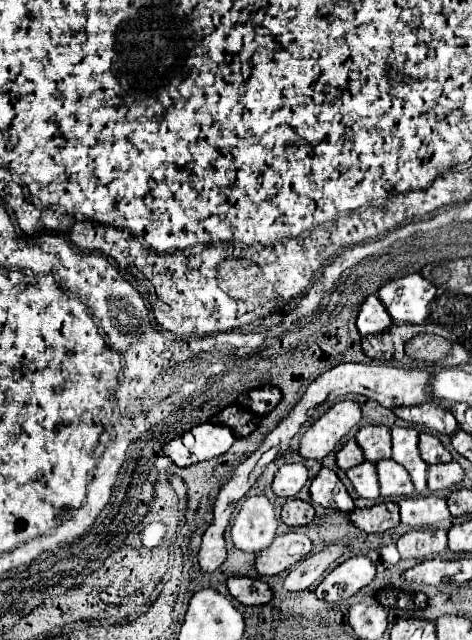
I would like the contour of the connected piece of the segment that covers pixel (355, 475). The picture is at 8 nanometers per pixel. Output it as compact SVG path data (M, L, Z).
M362 462L360 466L354 466L350 470L346 470L348 480L352 482L354 490L362 496L362 498L380 498L380 488L378 488L378 474L376 474L376 466L372 462Z

